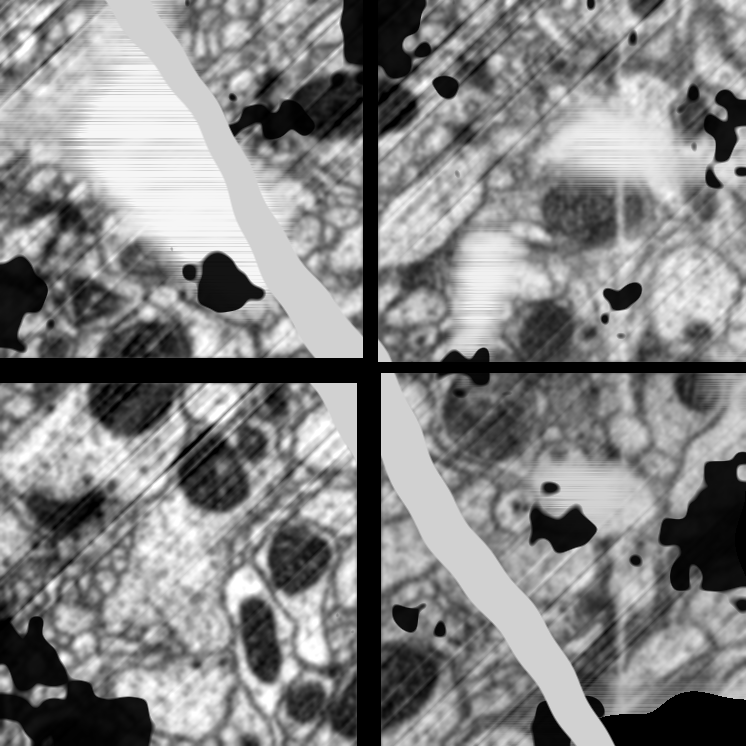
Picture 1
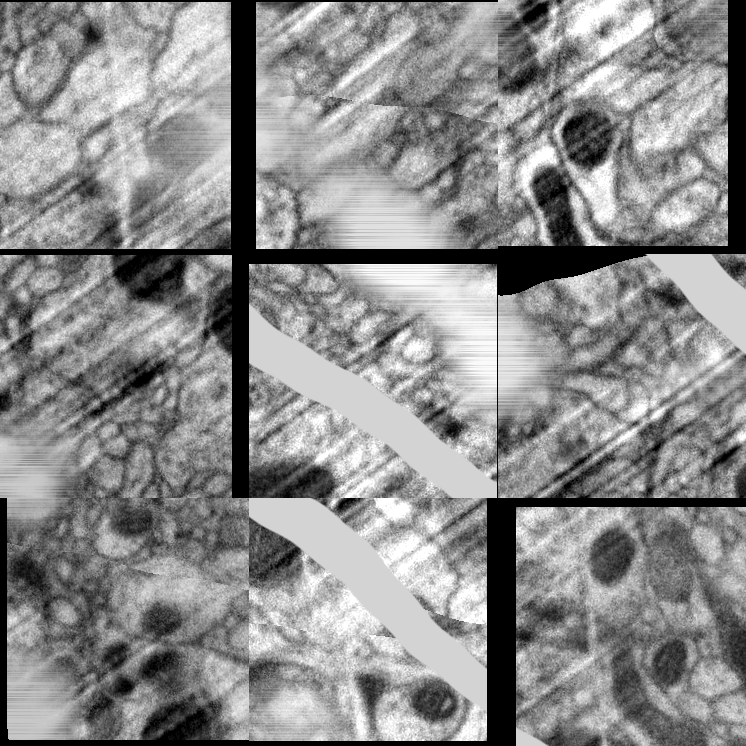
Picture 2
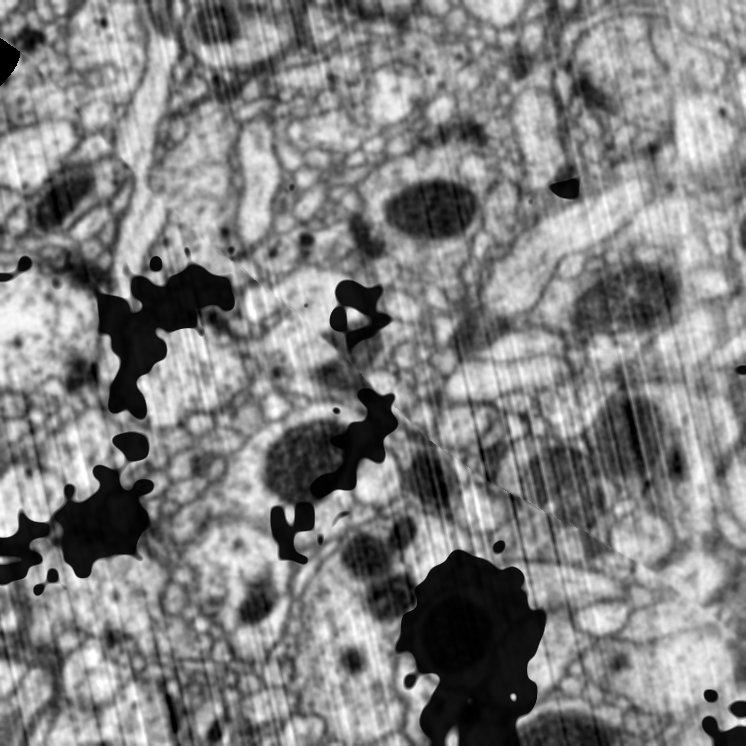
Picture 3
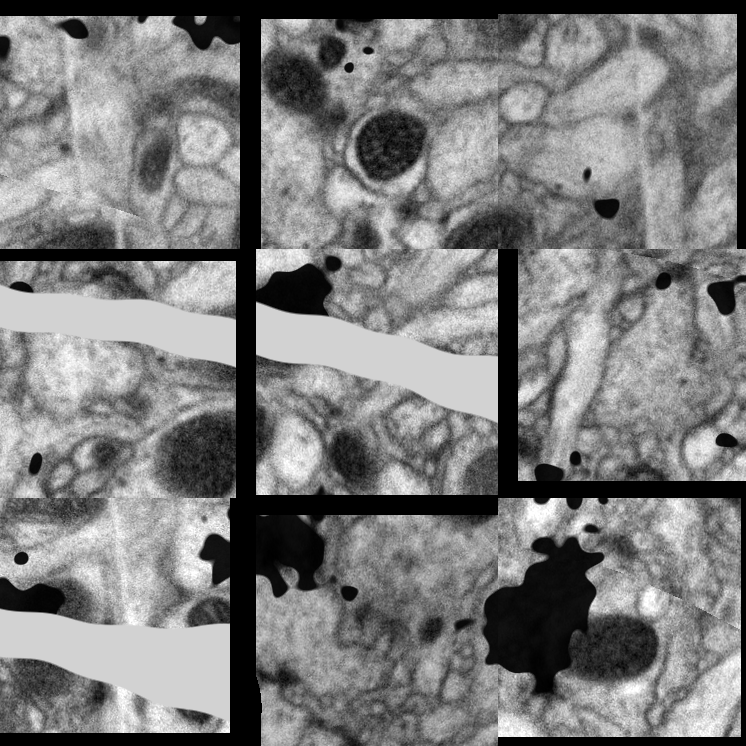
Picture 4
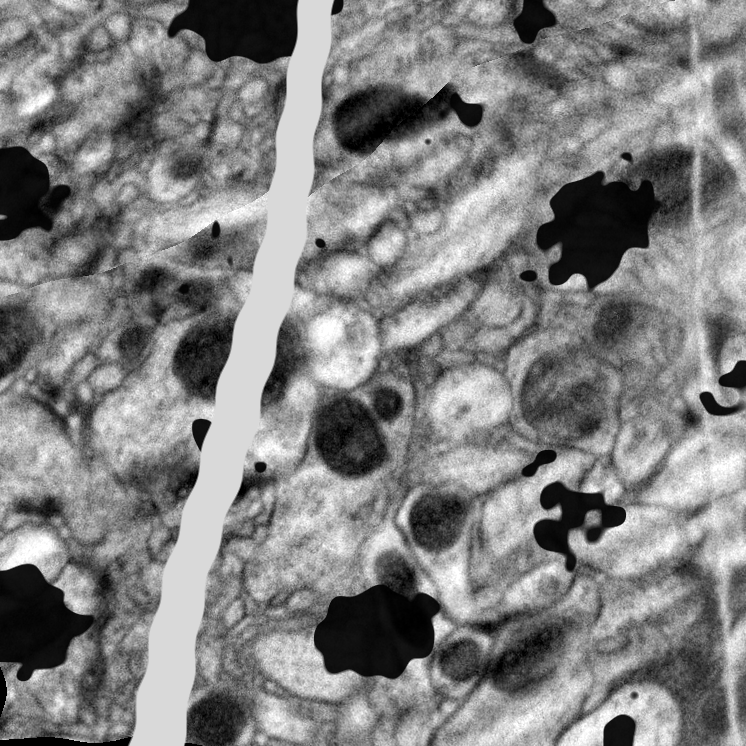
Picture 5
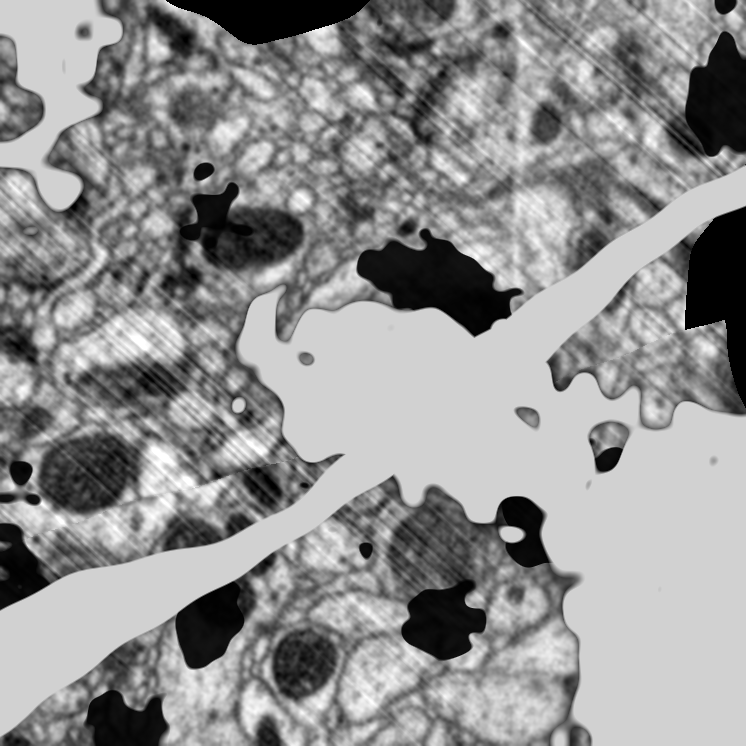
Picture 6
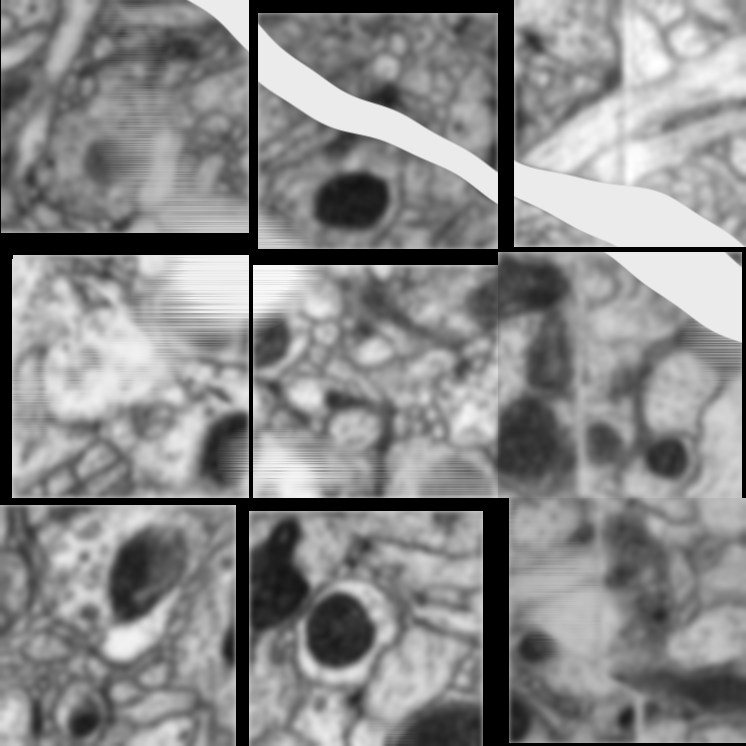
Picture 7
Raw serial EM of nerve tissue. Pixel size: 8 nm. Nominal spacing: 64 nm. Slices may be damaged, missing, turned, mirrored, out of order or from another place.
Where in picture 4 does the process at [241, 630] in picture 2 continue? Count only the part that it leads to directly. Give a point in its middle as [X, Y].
[316, 378]

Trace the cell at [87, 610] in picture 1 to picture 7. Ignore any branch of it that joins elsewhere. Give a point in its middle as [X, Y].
[161, 704]

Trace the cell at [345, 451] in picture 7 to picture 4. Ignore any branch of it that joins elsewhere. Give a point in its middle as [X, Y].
[410, 420]

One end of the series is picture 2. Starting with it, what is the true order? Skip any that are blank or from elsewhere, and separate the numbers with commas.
2, 5, 1, 6, 4, 3, 7

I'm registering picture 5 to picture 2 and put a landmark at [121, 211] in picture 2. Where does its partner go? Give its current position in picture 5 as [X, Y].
[721, 595]

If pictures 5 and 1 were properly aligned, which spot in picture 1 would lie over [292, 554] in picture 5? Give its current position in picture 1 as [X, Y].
[149, 588]

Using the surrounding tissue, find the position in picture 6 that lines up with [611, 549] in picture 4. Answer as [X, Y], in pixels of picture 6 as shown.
[297, 169]

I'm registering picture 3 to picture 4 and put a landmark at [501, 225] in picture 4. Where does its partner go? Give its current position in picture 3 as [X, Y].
[579, 738]

